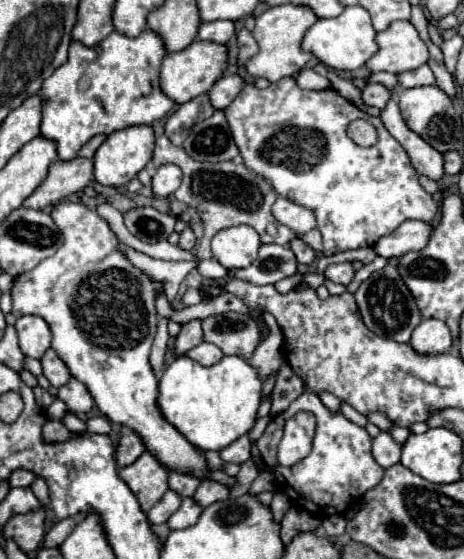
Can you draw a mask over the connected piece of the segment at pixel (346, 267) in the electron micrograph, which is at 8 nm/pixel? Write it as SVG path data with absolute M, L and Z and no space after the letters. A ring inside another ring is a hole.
M345 262L345 264L329 264L327 270L323 272L323 276L327 280L331 280L331 282L347 286L351 282L351 278L353 278L353 272L355 270L353 270L353 266L349 262Z

